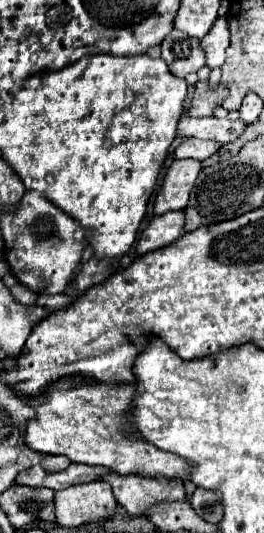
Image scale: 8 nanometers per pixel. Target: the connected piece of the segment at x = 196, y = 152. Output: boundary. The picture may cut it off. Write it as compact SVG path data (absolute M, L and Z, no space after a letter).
M188 138L184 144L180 144L174 150L176 158L196 158L196 160L206 160L208 156L212 156L214 152L220 150L222 144L214 142L214 140L196 140L196 138Z

